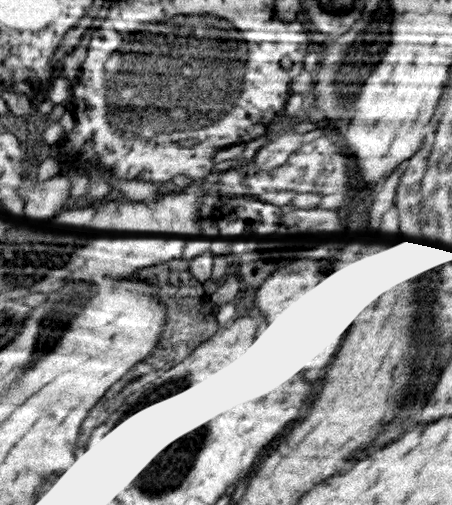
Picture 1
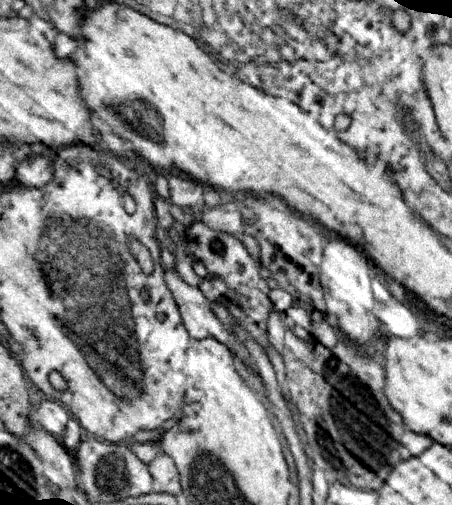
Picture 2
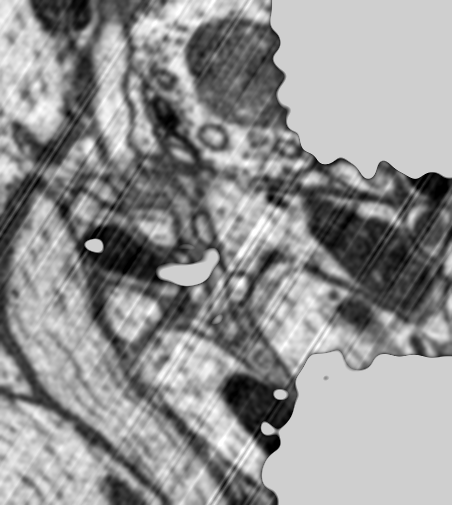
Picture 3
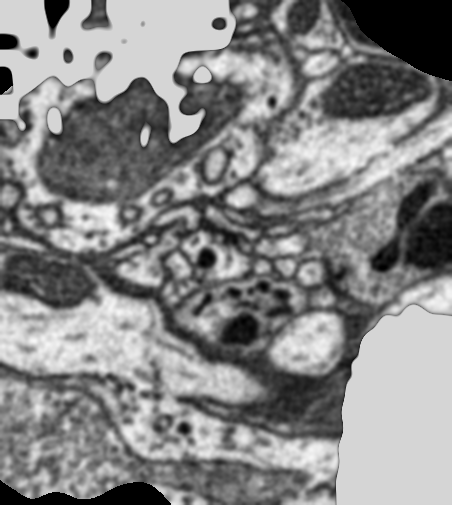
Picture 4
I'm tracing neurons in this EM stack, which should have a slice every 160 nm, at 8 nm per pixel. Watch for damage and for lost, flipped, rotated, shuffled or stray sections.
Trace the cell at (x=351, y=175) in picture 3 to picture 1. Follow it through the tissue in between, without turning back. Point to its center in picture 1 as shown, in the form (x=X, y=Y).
(x=46, y=199)

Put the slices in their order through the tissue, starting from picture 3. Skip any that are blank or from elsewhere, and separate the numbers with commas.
3, 1, 4, 2

